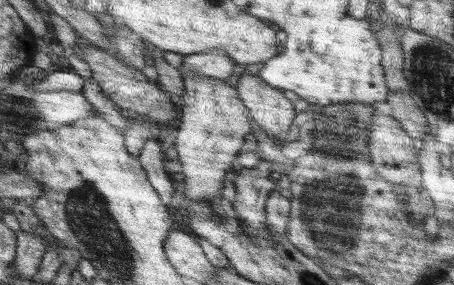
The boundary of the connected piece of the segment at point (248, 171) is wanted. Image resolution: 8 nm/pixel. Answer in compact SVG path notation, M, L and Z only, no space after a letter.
M263 160L253 168L237 167L231 174L236 188L232 206L244 220L246 231L253 236L263 235L267 199L271 191L277 188L270 177L276 168Z

